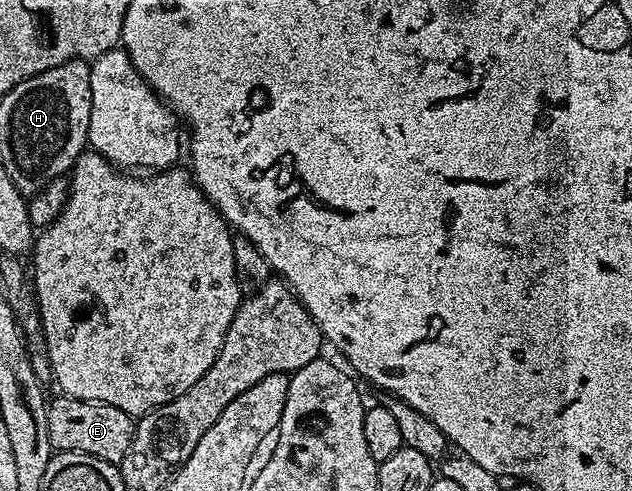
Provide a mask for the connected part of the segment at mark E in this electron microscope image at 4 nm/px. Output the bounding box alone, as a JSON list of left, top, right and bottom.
[46,394,135,465]

